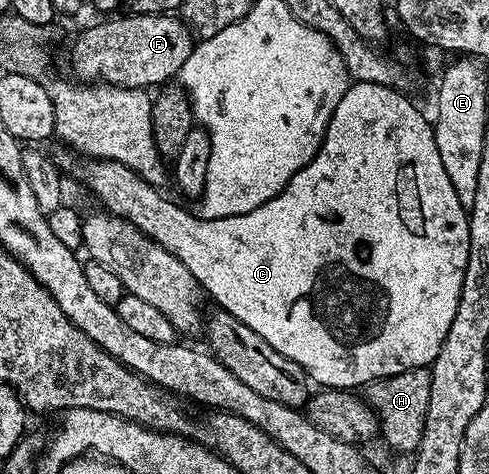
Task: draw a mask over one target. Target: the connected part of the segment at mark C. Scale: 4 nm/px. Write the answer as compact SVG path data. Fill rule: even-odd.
M354 81L349 90L339 100L339 108L331 116L325 129L325 138L321 141L319 152L304 166L281 191L271 200L267 200L259 208L246 214L236 214L226 218L203 218L189 210L184 210L177 202L164 198L157 191L154 183L148 182L143 176L135 173L127 164L119 164L106 158L85 158L82 160L74 151L65 148L61 155L56 155L58 170L74 174L89 190L94 190L98 198L105 204L104 209L116 218L125 218L146 234L148 238L159 243L167 252L174 254L195 276L198 286L206 295L217 301L216 305L226 310L231 316L238 318L251 332L263 336L275 352L279 352L287 360L295 360L305 369L306 375L313 378L321 388L335 390L353 390L379 378L395 376L396 373L407 372L419 367L432 367L435 356L439 356L439 348L443 348L443 340L447 340L447 328L451 328L451 320L455 320L455 308L459 304L459 292L463 288L463 272L467 268L469 255L469 216L466 208L459 202L451 186L451 179L439 158L439 148L436 147L434 127L430 119L421 115L421 110L400 89L371 84L370 82ZM327 205L333 209L329 222L313 222L321 214L321 206Z

